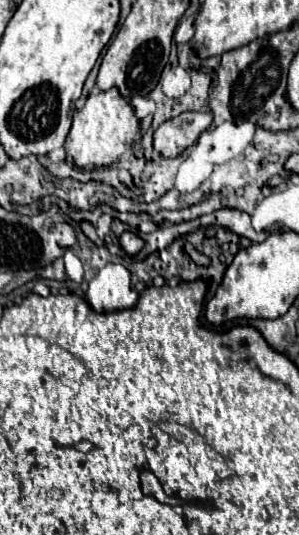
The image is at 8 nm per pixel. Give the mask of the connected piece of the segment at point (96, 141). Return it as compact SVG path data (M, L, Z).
M117 89L93 93L83 109L73 115L73 125L65 141L65 153L71 157L73 165L83 167L111 167L121 159L121 155L133 145L139 135L139 121L133 107L119 95Z

